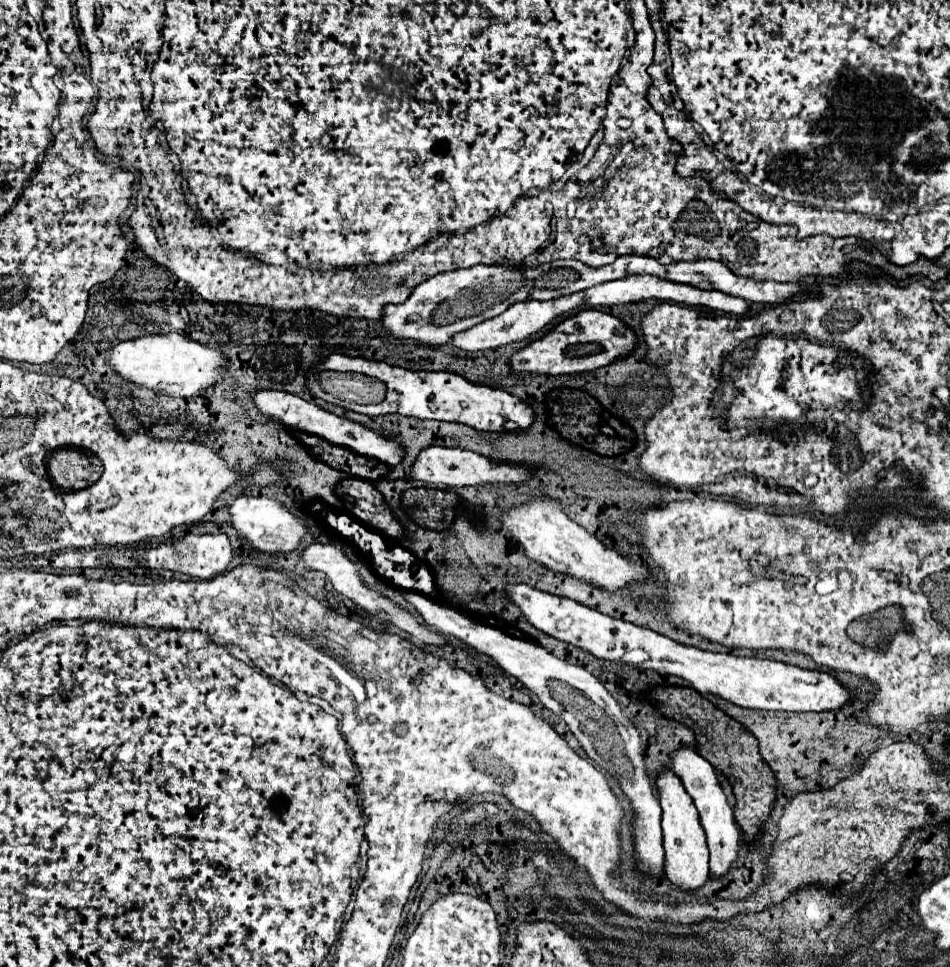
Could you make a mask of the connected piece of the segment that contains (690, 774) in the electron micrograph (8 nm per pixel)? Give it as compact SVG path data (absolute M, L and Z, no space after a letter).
M690 746L676 748L674 752L670 752L670 762L672 762L672 770L682 780L686 792L692 796L692 800L698 808L700 822L704 826L704 832L708 838L708 848L710 848L710 876L720 878L730 870L730 864L734 862L734 858L738 854L738 844L740 844L740 830L734 820L734 808L728 804L728 798L722 790L722 784L716 776L716 770L712 768L712 764L708 760L704 760L694 748L690 748Z

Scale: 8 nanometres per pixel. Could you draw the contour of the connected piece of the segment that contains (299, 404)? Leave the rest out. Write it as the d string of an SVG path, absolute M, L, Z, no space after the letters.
M258 388L258 390L254 390L250 394L250 398L254 402L254 408L260 414L264 414L264 416L268 416L272 420L278 420L278 422L282 422L282 424L286 424L286 426L290 426L294 430L316 434L316 436L328 440L330 444L346 446L346 448L354 450L356 454L362 454L362 456L368 456L368 458L376 458L376 460L386 462L390 466L398 464L400 458L402 458L402 454L404 454L404 448L400 444L396 444L394 440L388 440L382 434L378 434L374 430L368 430L362 424L356 424L356 422L352 422L348 418L330 414L330 412L322 410L320 406L316 406L312 402L306 402L306 400L302 400L302 398L298 398L298 396L290 394L290 392L282 392L282 390L260 390Z

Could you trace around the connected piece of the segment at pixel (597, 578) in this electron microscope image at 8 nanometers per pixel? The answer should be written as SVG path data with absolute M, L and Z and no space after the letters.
M532 496L526 504L522 504L522 508L510 508L502 512L500 522L510 532L510 536L524 546L526 556L534 562L540 562L550 570L582 578L606 592L618 592L626 584L642 580L648 574L642 564L634 564L616 550L606 548L598 538L590 536L582 526L570 520L556 498Z

